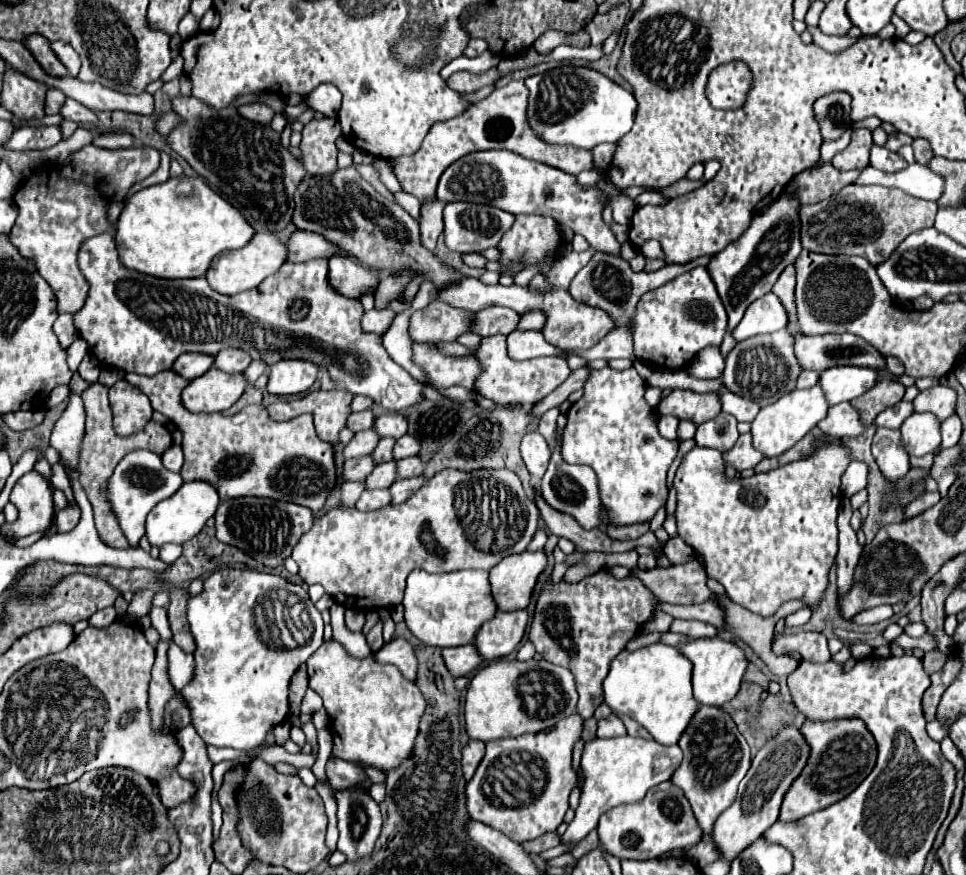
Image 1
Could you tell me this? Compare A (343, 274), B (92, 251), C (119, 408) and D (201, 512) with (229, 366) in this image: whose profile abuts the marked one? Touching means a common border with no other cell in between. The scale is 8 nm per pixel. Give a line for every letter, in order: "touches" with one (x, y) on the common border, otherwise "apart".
A: apart
B: touches (236, 348)
C: apart
D: apart

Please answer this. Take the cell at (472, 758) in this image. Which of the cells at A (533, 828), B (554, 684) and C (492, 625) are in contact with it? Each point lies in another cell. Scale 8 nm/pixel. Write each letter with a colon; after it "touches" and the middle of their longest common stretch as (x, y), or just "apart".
A: touches (479, 763)
B: touches (478, 739)
C: apart

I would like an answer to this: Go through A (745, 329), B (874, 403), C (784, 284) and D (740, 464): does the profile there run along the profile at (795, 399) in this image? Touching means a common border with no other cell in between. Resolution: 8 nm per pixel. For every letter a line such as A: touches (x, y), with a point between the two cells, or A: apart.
A: apart
B: apart
C: apart
D: touches (753, 447)

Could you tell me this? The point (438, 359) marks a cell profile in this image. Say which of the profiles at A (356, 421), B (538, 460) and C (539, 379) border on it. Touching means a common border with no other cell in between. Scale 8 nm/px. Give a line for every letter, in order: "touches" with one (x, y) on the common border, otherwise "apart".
A: apart
B: apart
C: touches (480, 374)

